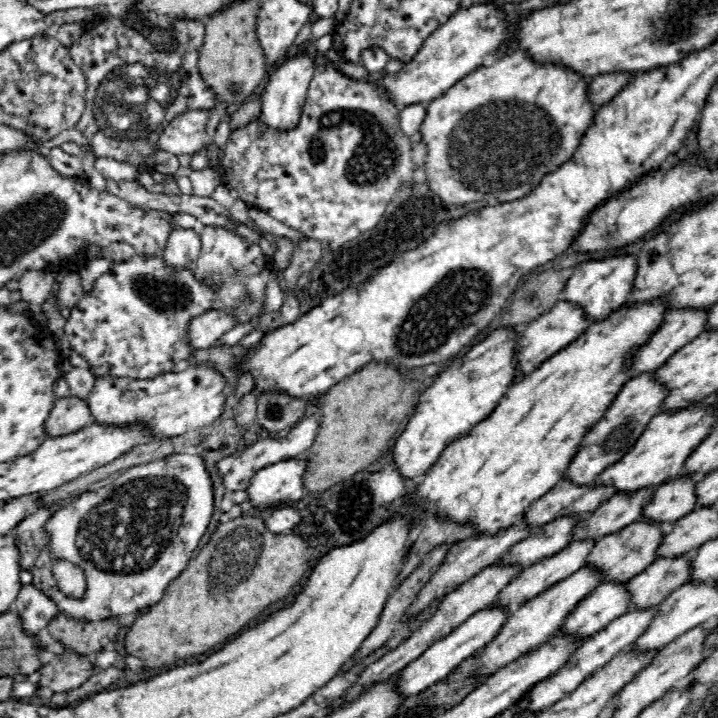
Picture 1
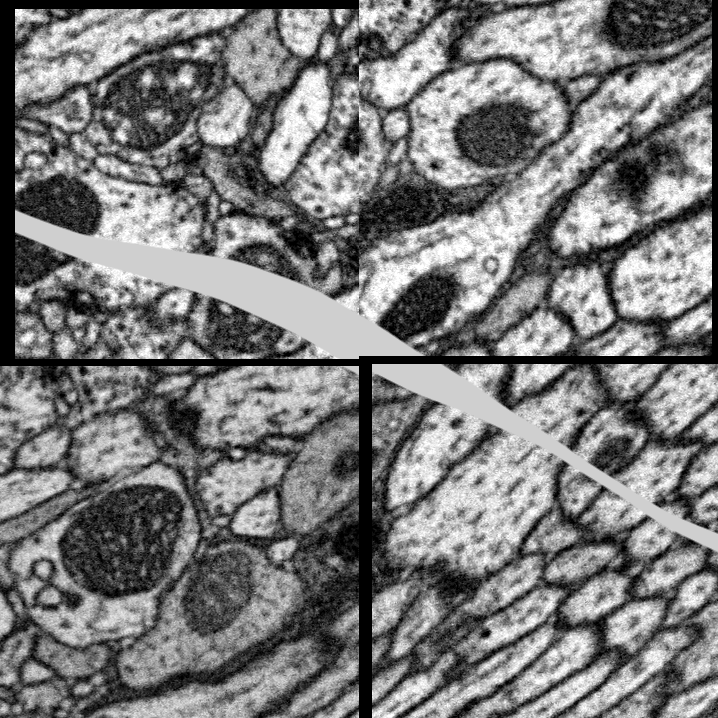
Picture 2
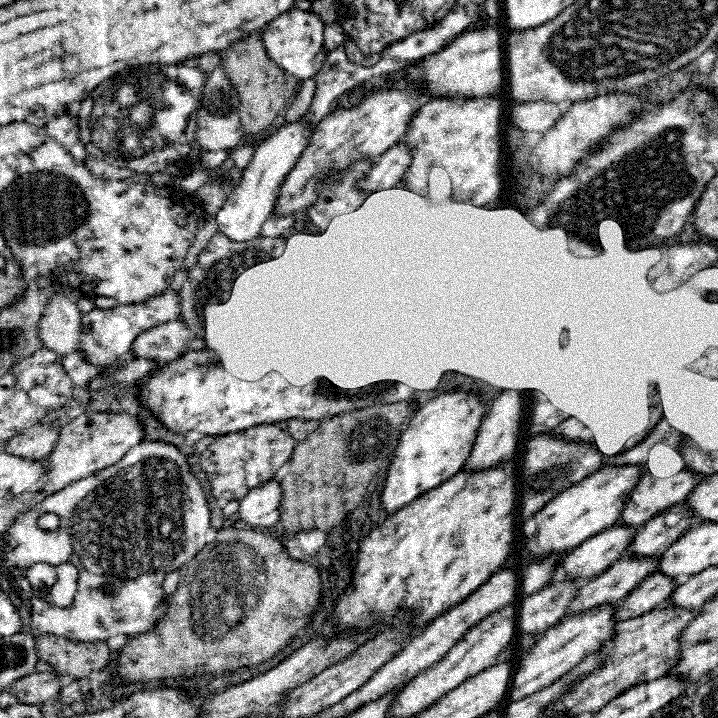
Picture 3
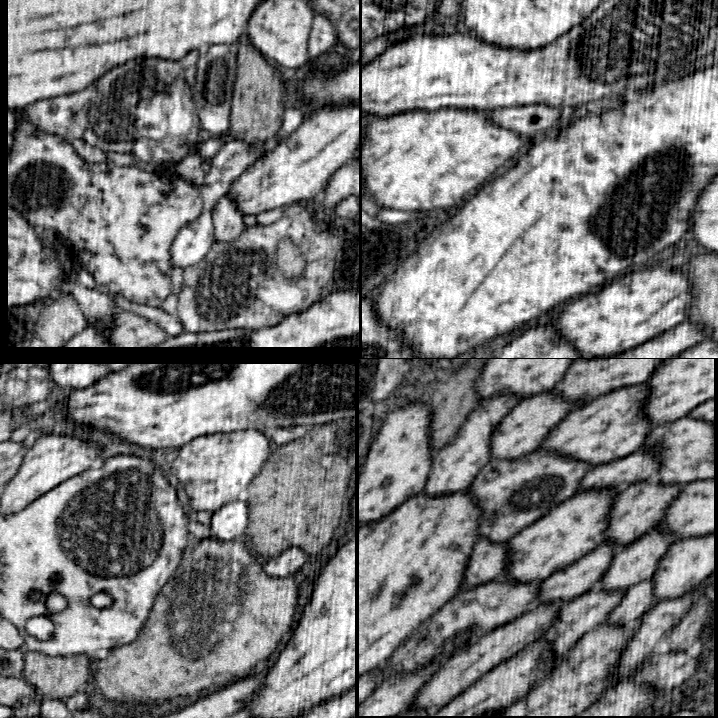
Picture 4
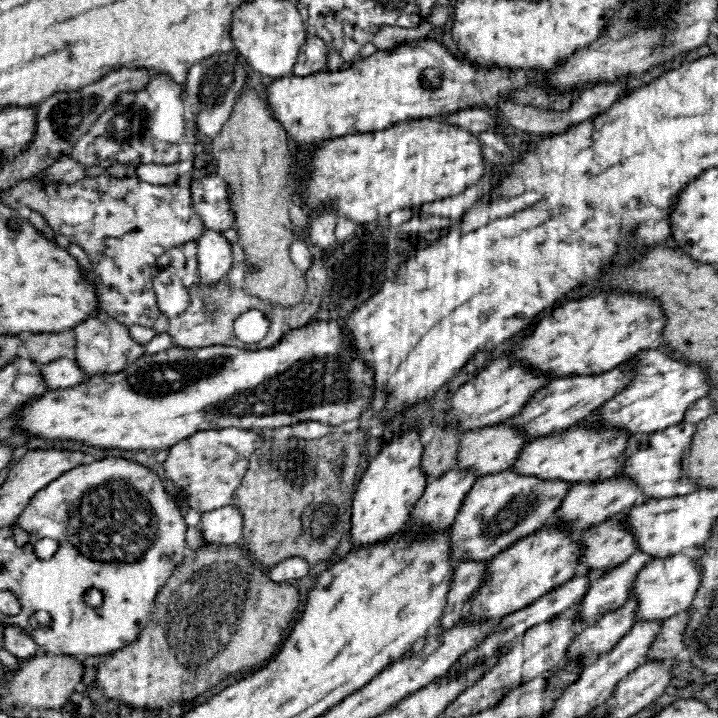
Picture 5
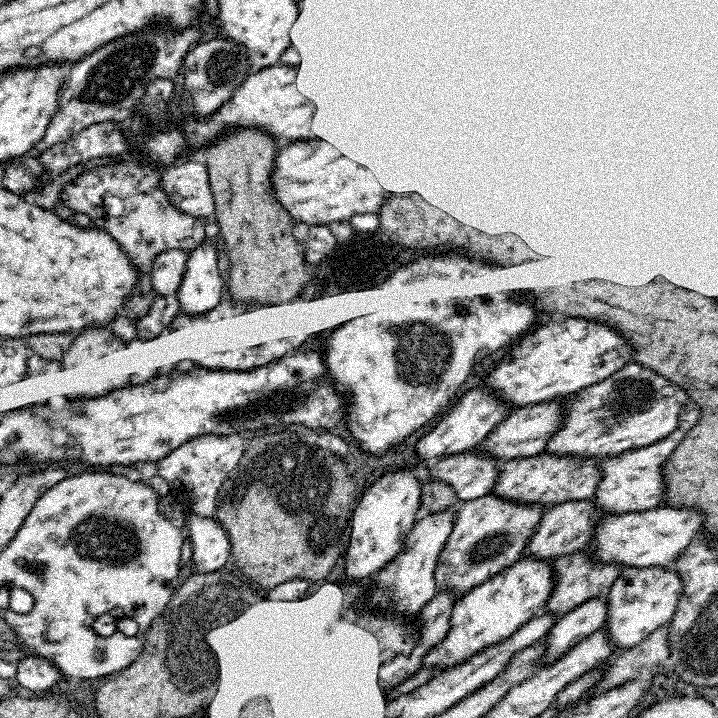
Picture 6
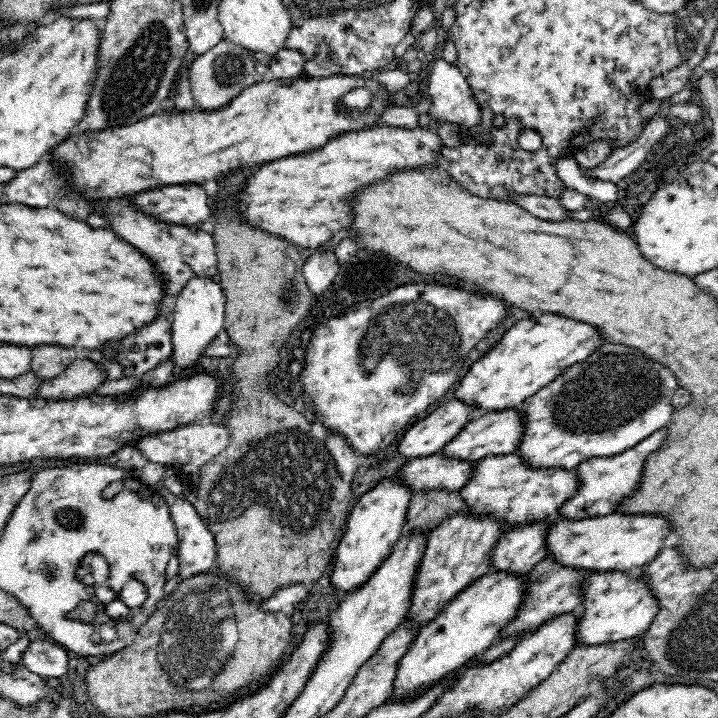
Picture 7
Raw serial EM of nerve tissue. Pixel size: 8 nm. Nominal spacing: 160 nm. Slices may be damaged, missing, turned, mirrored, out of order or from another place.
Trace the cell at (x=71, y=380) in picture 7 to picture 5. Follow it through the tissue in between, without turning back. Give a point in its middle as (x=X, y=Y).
(x=104, y=346)

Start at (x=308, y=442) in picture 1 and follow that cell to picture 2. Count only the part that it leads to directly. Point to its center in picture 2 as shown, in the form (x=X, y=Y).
(x=223, y=487)

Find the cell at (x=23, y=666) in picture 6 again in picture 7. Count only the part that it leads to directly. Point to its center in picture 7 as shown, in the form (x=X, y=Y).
(x=48, y=660)

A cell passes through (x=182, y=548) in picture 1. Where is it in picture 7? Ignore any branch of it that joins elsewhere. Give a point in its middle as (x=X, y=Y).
(x=48, y=534)

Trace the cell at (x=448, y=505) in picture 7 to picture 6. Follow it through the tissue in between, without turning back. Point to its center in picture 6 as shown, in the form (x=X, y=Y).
(x=438, y=496)

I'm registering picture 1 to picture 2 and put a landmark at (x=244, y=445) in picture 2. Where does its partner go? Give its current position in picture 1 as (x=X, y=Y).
(x=253, y=420)

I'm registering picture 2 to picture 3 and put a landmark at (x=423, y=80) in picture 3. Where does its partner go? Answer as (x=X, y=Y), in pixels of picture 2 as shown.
(x=404, y=67)

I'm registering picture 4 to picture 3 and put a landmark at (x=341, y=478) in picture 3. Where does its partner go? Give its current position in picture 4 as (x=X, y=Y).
(x=323, y=482)

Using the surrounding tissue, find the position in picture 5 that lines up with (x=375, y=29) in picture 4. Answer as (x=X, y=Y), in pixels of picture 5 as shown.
(x=373, y=31)

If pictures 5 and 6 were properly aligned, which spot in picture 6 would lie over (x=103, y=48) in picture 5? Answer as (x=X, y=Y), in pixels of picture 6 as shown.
(x=100, y=36)

